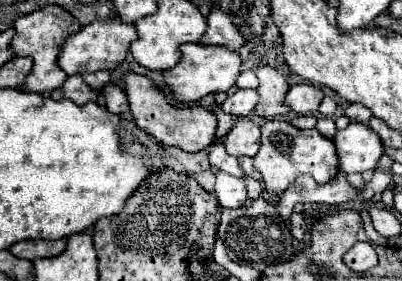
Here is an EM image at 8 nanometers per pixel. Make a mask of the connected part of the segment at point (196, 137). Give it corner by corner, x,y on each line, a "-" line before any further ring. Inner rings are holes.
125,73
123,81
125,81
125,93
129,97
135,125
139,129
145,129
159,143
173,145
173,147
179,147
179,149
189,151
189,153
199,153
213,143
217,117
211,111
197,107
197,105
169,105
165,95
145,75

